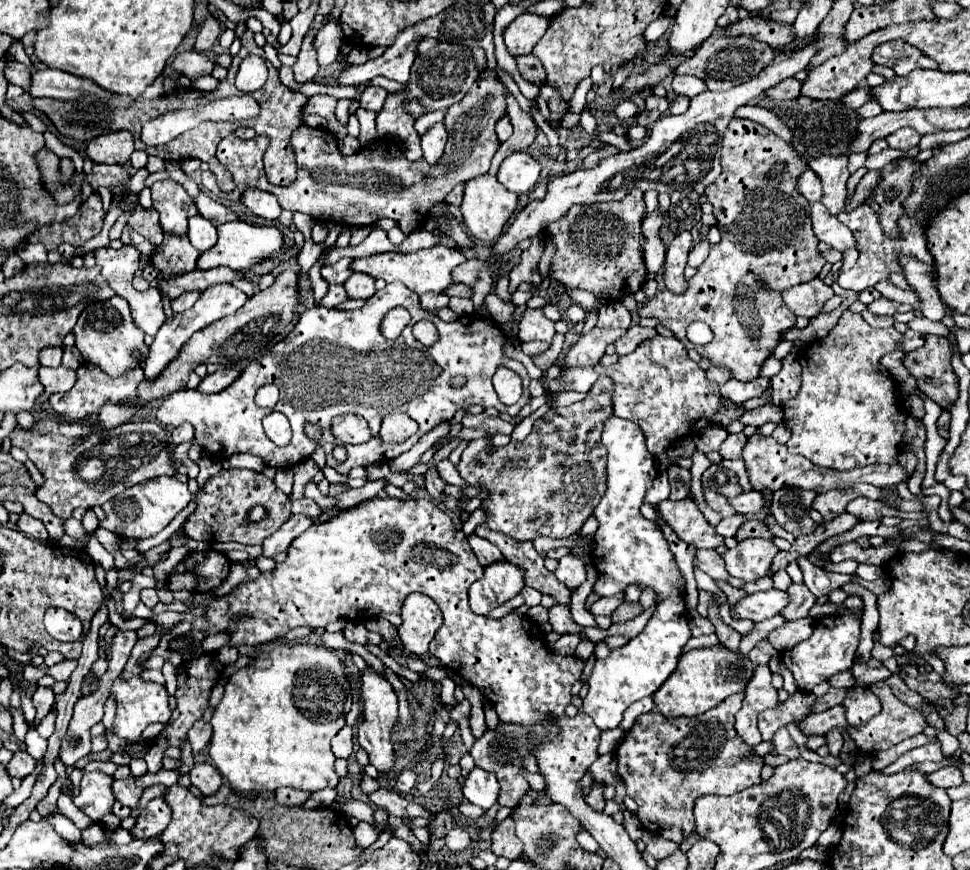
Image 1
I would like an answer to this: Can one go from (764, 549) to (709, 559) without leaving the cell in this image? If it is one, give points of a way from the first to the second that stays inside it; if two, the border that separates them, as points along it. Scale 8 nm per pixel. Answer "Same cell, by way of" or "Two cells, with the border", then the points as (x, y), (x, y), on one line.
Two cells, with the border (722, 556), (723, 561), (726, 565), (727, 573), (730, 573), (731, 577)

